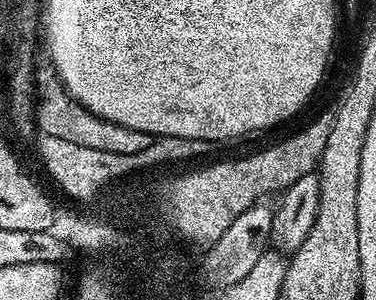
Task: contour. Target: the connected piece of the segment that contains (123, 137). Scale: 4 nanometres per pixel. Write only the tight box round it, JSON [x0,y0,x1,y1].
[33,71,154,156]

